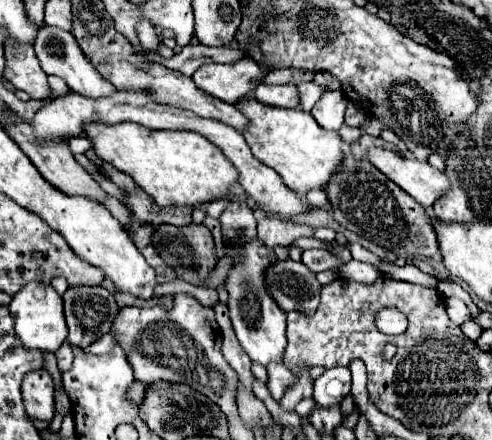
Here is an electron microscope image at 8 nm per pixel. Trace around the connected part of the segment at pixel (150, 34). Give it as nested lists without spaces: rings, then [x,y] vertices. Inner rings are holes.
[[[141,20],[141,24],[137,24],[137,38],[141,40],[145,52],[159,52],[159,38],[149,20]]]

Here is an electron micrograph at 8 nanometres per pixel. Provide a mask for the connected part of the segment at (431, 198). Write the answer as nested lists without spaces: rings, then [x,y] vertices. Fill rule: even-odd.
[[[377,146],[367,150],[367,158],[421,206],[431,206],[439,196],[449,192],[449,178],[429,162],[405,158],[395,150]]]

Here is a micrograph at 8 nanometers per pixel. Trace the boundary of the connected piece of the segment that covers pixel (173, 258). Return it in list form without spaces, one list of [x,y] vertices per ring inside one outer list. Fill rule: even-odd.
[[[163,224],[163,226],[159,226],[155,230],[151,242],[157,248],[157,252],[161,254],[161,258],[177,272],[177,276],[183,278],[183,280],[187,280],[189,284],[203,286],[207,274],[217,264],[213,236],[211,236],[211,232],[203,224],[189,224],[189,226],[181,226],[181,228]]]

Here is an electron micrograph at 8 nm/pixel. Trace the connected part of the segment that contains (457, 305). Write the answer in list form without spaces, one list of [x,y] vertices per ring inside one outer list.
[[[449,298],[449,300],[445,300],[445,306],[447,306],[449,318],[451,318],[457,326],[461,326],[465,320],[471,318],[471,312],[469,312],[469,308],[467,308],[467,304],[465,304],[463,300]]]

